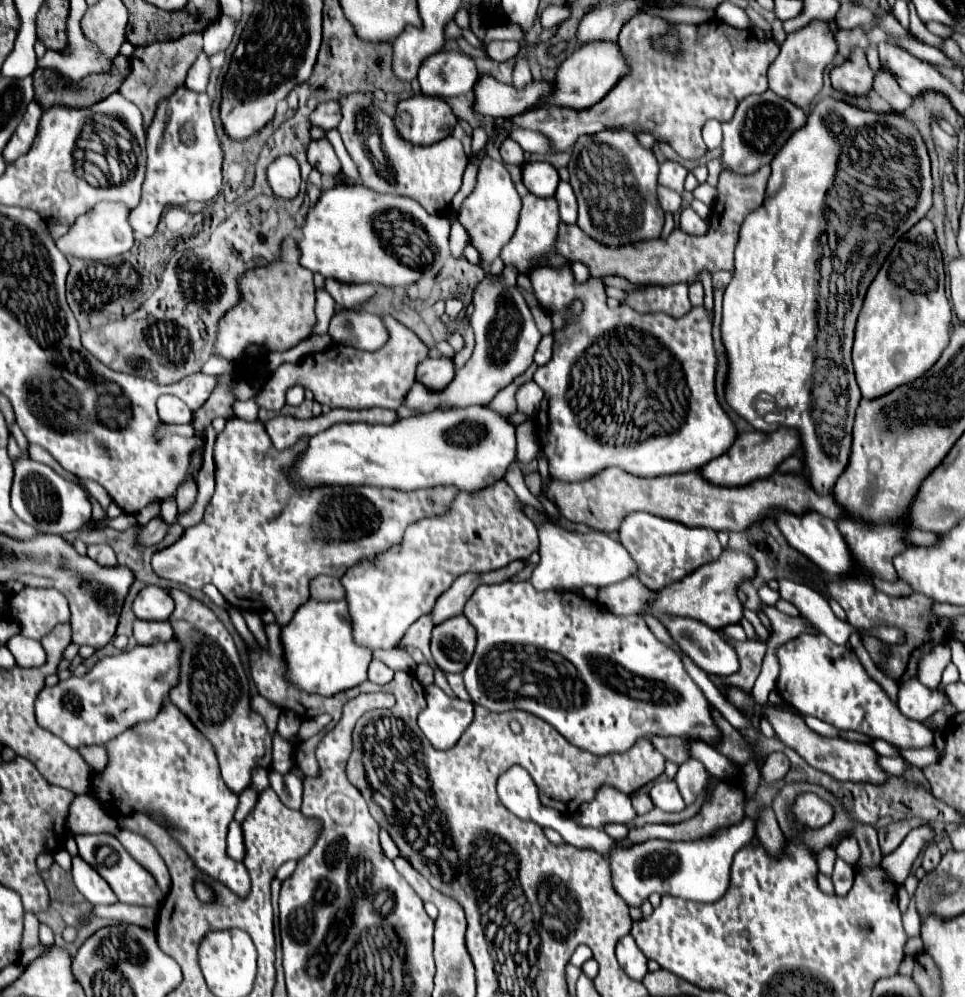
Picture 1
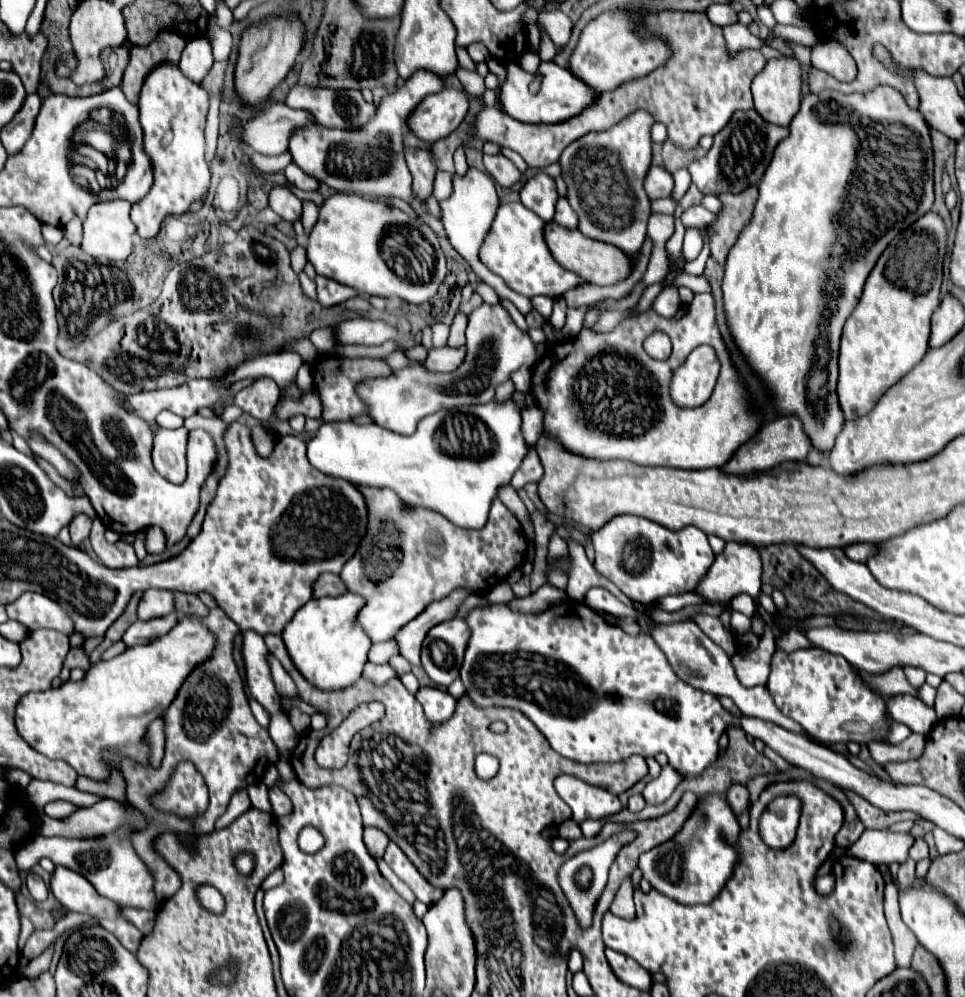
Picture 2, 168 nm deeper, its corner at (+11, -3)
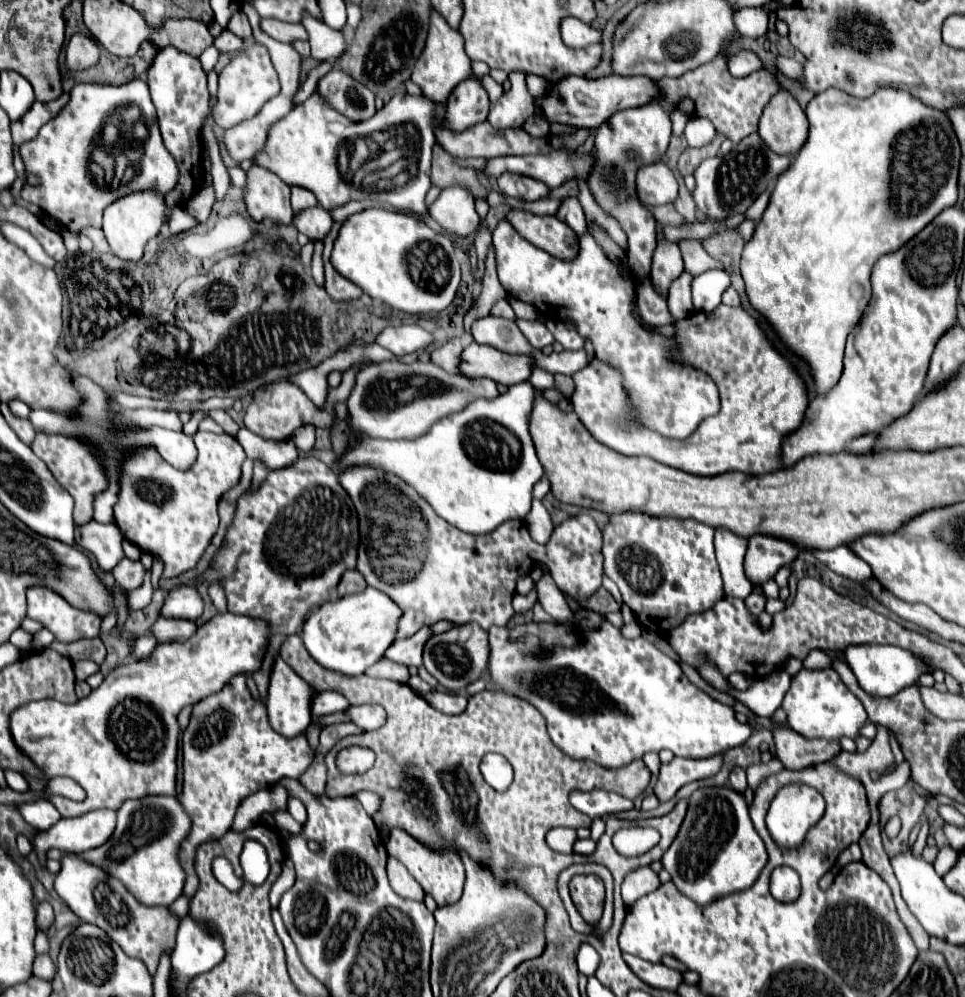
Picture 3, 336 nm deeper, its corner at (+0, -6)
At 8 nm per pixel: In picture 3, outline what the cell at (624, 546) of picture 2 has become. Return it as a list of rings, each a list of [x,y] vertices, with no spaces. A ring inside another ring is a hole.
[[[618,513],[612,515],[604,527],[602,555],[604,573],[618,585],[624,603],[630,605],[638,623],[660,635],[666,635],[668,629],[680,625],[688,613],[706,611],[724,597],[722,577],[714,555],[714,529],[704,523],[692,519],[650,517],[644,513]]]

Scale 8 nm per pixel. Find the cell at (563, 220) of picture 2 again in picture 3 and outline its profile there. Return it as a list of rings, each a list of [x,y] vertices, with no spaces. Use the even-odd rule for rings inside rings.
[[[505,218],[492,233],[492,245],[498,279],[508,295],[534,305],[542,315],[550,317],[560,313],[560,319],[572,317],[576,321],[576,331],[592,339],[596,357],[622,371],[630,405],[638,409],[640,421],[646,427],[664,437],[684,439],[702,419],[718,413],[720,397],[714,379],[700,369],[670,363],[668,345],[672,341],[646,331],[632,317],[632,299],[636,295],[632,277],[622,277],[616,265],[612,265],[610,271],[608,257],[588,231],[580,237],[580,253],[574,261],[550,257],[546,251],[526,241]]]

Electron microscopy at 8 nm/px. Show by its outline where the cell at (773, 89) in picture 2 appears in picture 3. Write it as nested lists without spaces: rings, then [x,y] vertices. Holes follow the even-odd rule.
[[[780,89],[766,105],[760,117],[758,135],[764,143],[782,155],[794,155],[808,137],[808,119],[796,97]]]

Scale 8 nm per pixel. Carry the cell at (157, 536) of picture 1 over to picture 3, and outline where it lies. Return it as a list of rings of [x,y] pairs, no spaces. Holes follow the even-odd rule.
[[[124,557],[112,571],[116,583],[124,589],[124,591],[132,591],[136,587],[142,585],[142,577],[144,577],[144,567],[140,561],[130,561],[128,557]]]

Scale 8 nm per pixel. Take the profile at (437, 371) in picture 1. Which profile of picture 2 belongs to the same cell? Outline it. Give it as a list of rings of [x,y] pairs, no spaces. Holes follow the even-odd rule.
[[[443,346],[443,348],[431,348],[425,360],[425,366],[429,370],[435,372],[453,372],[457,370],[467,354],[467,346],[461,348],[451,348],[451,346]]]

